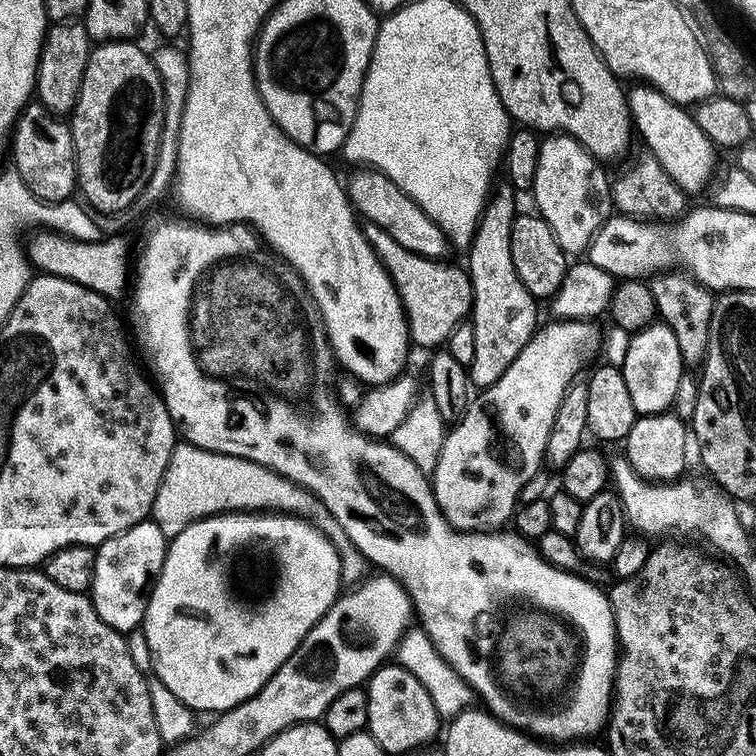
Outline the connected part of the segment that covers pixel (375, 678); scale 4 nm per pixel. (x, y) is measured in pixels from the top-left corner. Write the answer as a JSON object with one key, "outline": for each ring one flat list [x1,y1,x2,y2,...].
{"outline":[[388,662,376,669,366,681,366,691,368,697,366,731,376,739,378,746,382,746,386,754,412,752,415,748,420,750,435,741,432,739,435,738,440,724,442,728,442,718,436,712,432,696,426,690,426,686,422,686,422,682,418,682,418,678,414,678,414,674,410,674,399,663]]}

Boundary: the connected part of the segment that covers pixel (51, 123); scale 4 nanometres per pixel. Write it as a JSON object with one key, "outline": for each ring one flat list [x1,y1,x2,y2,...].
{"outline":[[25,107,20,113,11,133,12,160,14,171,23,182,25,189,32,192,40,200,67,201,71,192,78,188,76,179,76,147,72,141,72,130,64,124,59,115,45,110,43,107]]}

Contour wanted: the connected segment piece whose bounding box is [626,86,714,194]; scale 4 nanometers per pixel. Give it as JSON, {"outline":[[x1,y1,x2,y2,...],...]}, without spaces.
{"outline":[[651,86,629,87,626,92,629,117,650,148,651,155,686,194,700,192,712,174,712,140,702,132,691,111]]}

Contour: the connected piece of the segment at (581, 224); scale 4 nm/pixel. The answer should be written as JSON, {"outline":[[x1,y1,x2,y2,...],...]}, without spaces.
{"outline":[[548,134,540,140,536,177,530,192,536,195,535,211,552,227,566,253,583,253,599,228,613,215,612,185,603,167,573,136]]}

